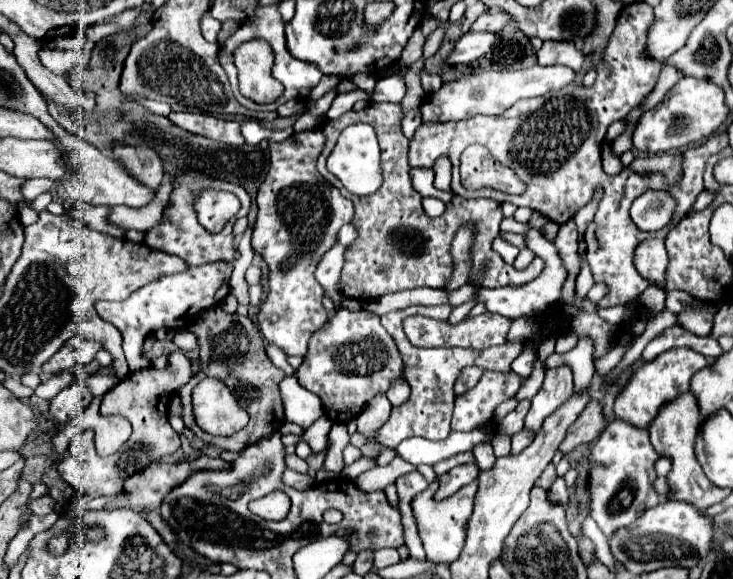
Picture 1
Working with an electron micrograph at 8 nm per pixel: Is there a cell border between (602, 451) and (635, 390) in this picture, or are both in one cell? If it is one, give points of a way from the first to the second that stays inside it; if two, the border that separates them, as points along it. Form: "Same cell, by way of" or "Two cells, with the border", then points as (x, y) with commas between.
Two cells, with the border (616, 419), (621, 419), (624, 423), (631, 424), (631, 426), (635, 427), (637, 430), (647, 430)

